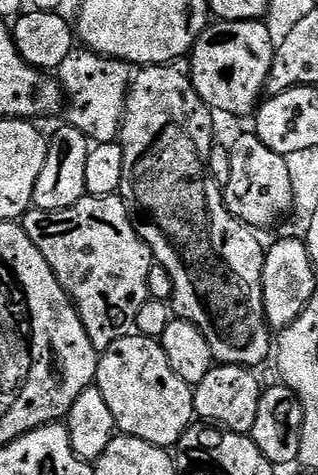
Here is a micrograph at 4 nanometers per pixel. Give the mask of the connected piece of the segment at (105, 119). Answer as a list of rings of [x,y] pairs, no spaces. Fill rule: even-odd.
[[[75,47],[57,67],[56,77],[67,97],[69,126],[78,129],[93,144],[115,142],[119,138],[124,105],[131,86],[132,71],[129,64]]]

